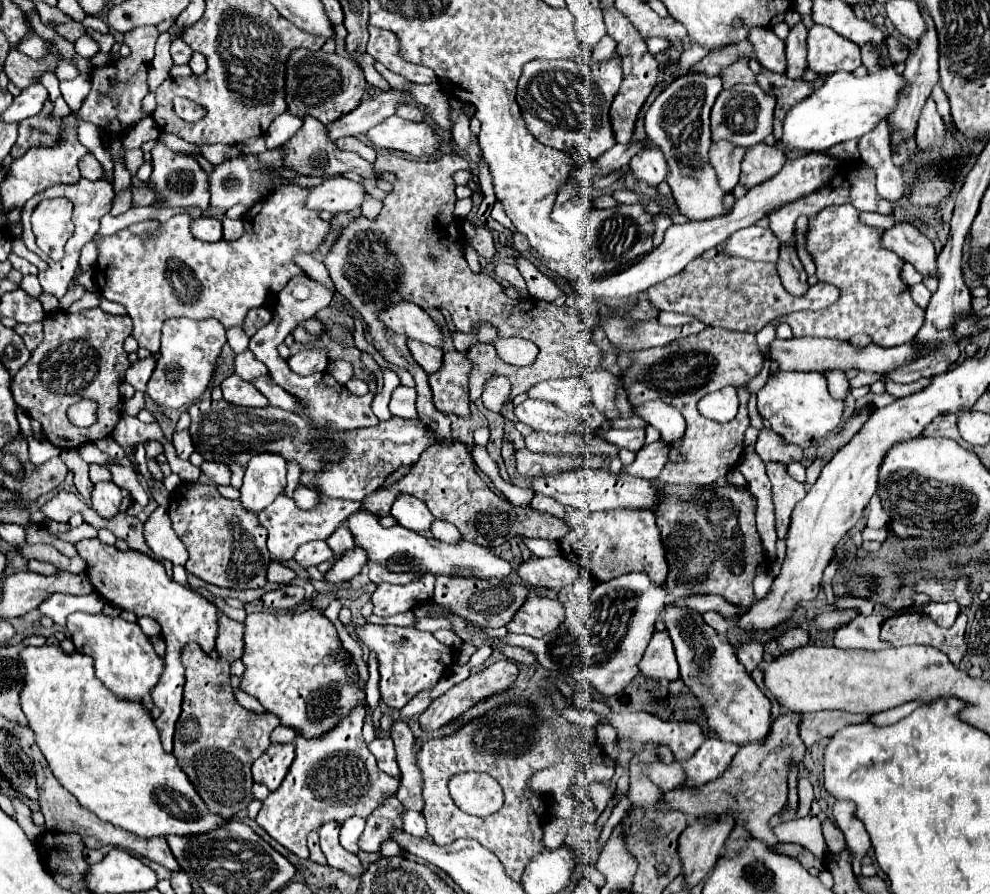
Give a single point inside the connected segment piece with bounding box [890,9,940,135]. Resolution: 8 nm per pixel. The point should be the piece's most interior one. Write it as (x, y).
(921, 73)

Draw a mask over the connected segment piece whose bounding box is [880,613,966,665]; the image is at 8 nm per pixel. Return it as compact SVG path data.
M904 613L884 621L880 639L890 641L894 647L902 645L930 645L948 655L948 659L958 665L966 653L964 645L966 615L960 613L952 627L944 629L936 625L926 613Z

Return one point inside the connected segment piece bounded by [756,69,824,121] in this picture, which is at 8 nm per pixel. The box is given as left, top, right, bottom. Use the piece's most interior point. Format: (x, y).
(788, 92)

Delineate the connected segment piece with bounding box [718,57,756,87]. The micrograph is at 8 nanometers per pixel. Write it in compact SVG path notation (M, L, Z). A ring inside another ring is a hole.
M742 57L742 59L738 59L736 63L732 63L730 67L722 69L722 71L718 73L718 77L722 79L722 85L724 85L724 87L736 85L736 83L756 83L756 81L754 81L754 73L748 69L746 57Z

